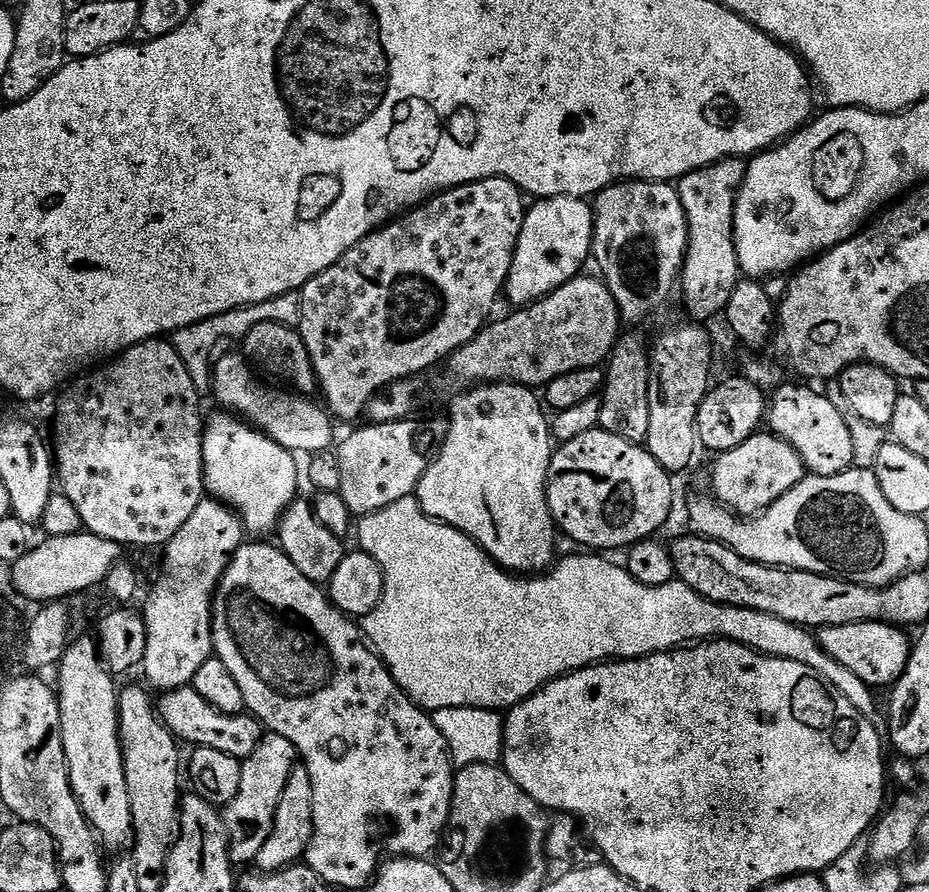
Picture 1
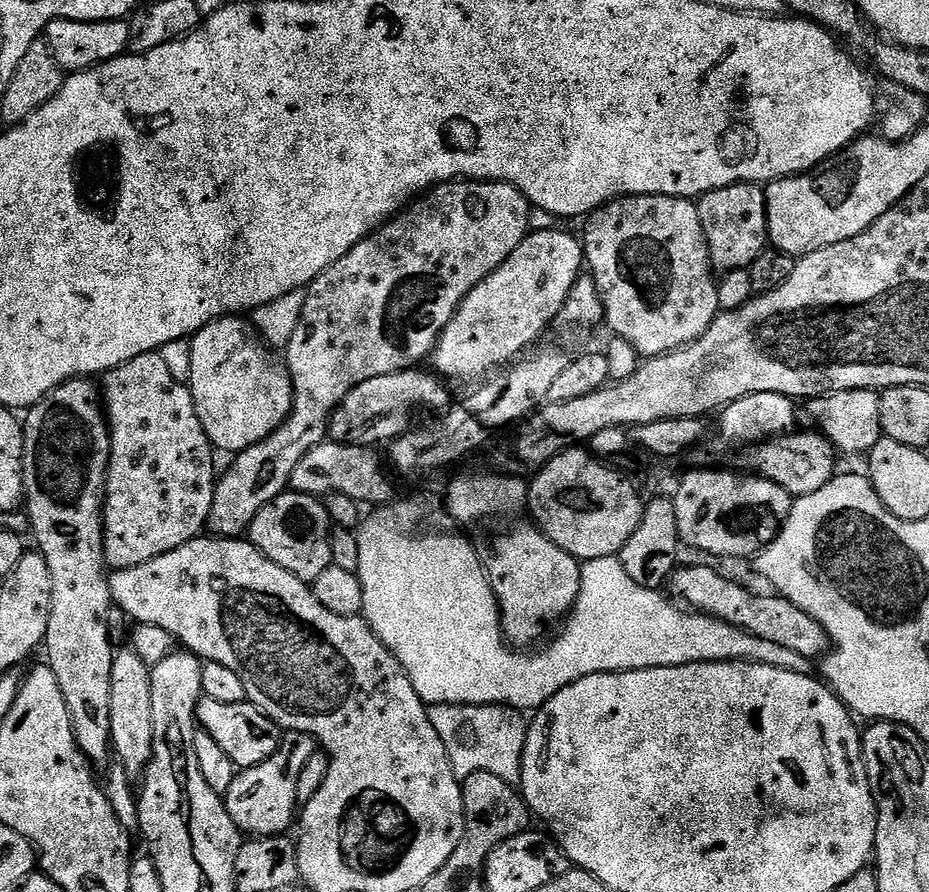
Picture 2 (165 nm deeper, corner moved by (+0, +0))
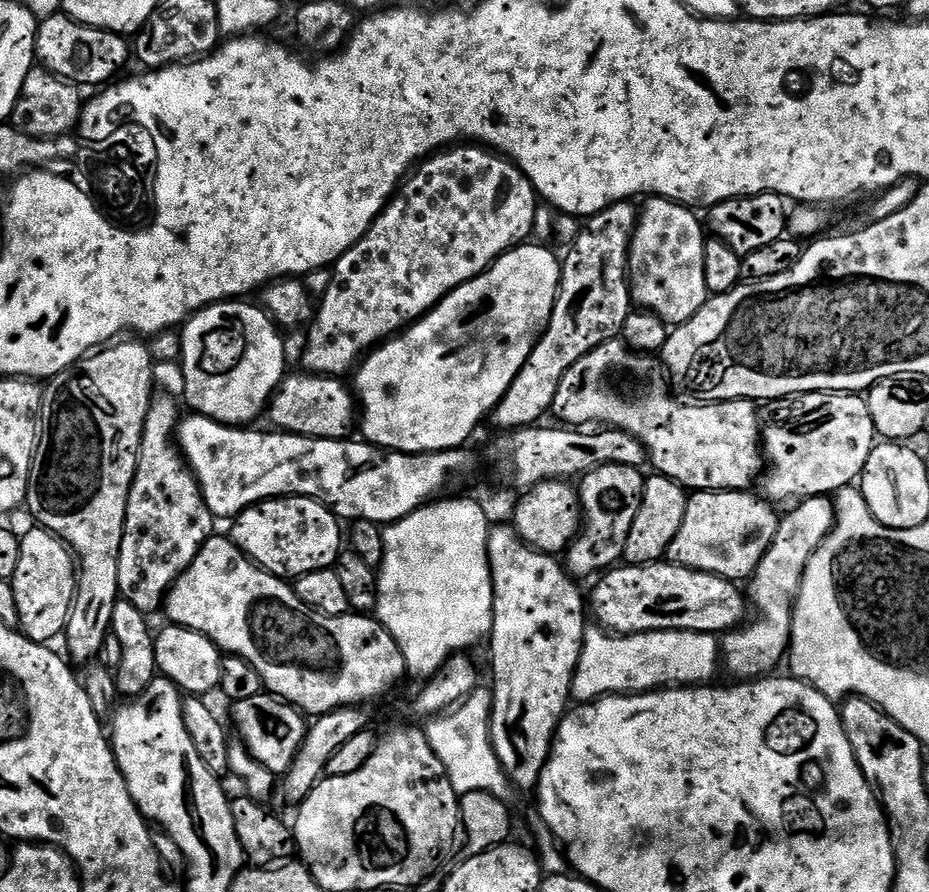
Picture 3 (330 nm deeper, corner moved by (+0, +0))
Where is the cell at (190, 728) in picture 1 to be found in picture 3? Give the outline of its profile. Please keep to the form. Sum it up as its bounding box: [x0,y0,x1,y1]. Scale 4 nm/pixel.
[231,694,309,778]

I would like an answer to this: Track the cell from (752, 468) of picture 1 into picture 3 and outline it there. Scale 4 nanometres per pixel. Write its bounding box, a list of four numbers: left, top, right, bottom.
[667,490,781,582]

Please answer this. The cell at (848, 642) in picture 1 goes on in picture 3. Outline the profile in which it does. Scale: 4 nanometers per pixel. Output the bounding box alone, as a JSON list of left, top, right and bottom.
[590,562,746,636]

